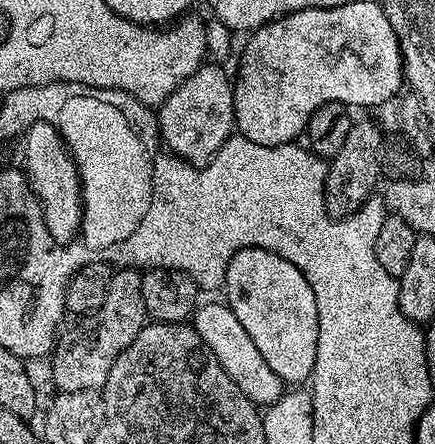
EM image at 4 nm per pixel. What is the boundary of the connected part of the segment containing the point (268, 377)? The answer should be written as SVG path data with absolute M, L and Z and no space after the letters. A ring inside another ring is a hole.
M226 302L205 303L196 306L193 312L195 332L209 345L209 349L217 357L217 361L223 366L225 373L229 373L229 377L238 385L241 393L245 393L247 399L256 405L276 403L285 390L283 380L277 377L277 373L273 373L273 369L269 369L269 365L265 365L265 357L261 357L261 353L257 353L257 345L253 345L249 333L245 333L245 329L241 329L241 321L237 321L237 317L233 317Z

